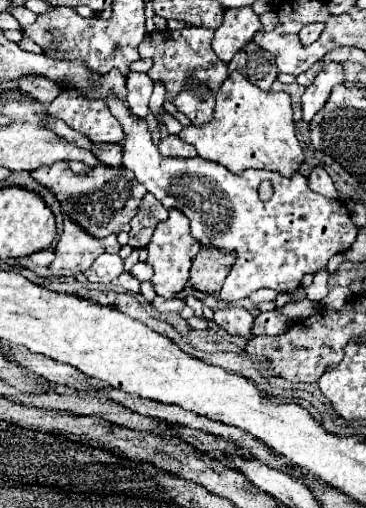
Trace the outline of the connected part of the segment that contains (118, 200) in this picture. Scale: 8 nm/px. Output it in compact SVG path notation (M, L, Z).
M56 162L52 166L40 166L32 170L32 178L52 190L54 198L60 202L62 212L94 238L130 232L130 220L136 216L140 200L148 192L140 182L136 182L132 170L126 168L96 166L86 176L76 176L66 162Z

